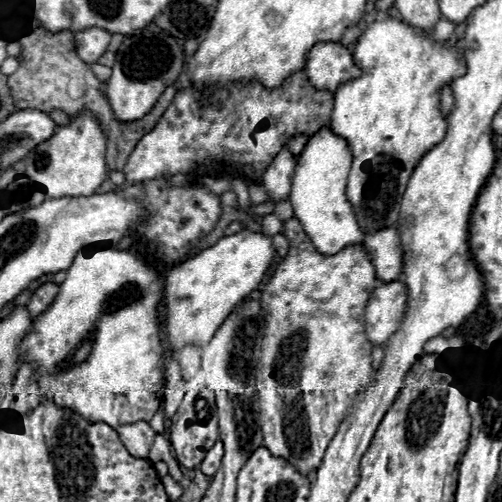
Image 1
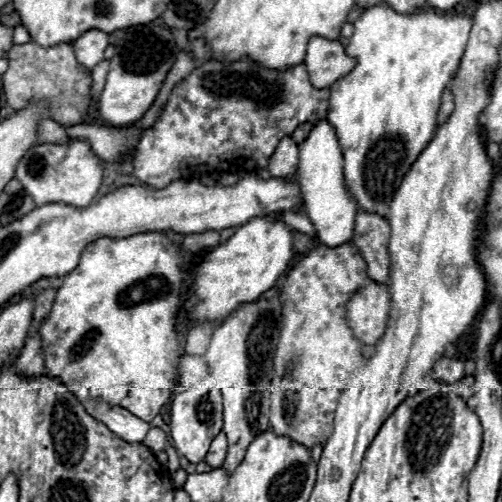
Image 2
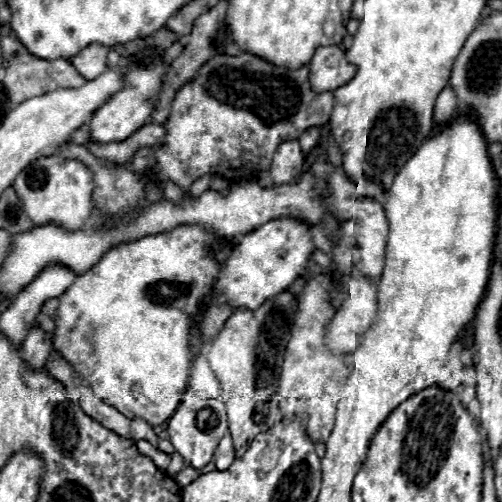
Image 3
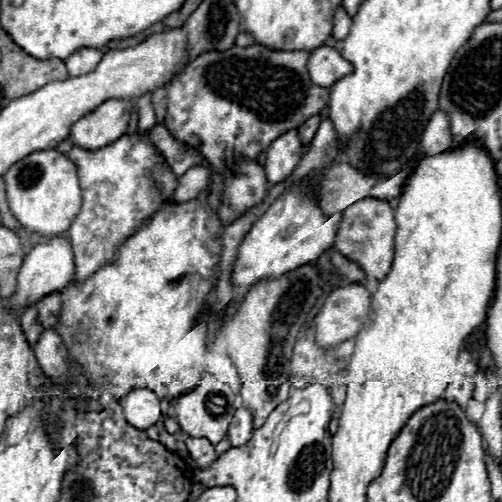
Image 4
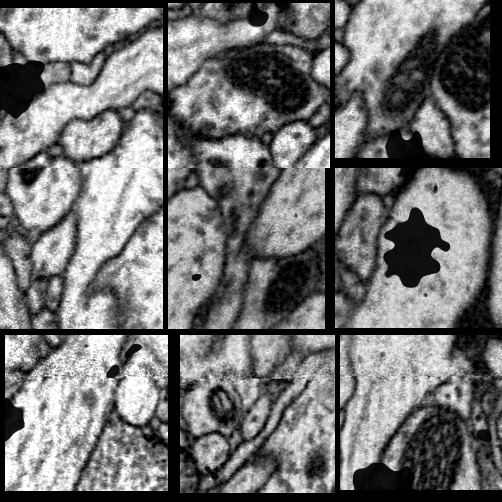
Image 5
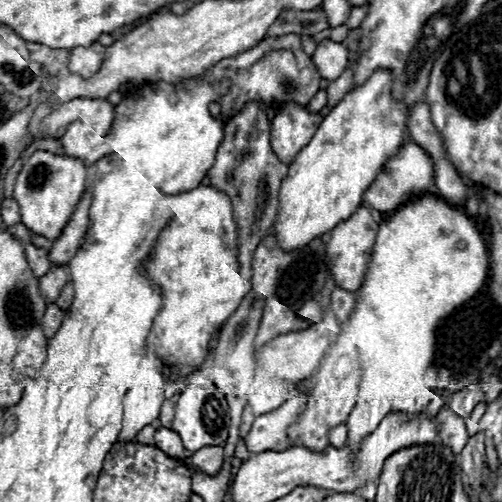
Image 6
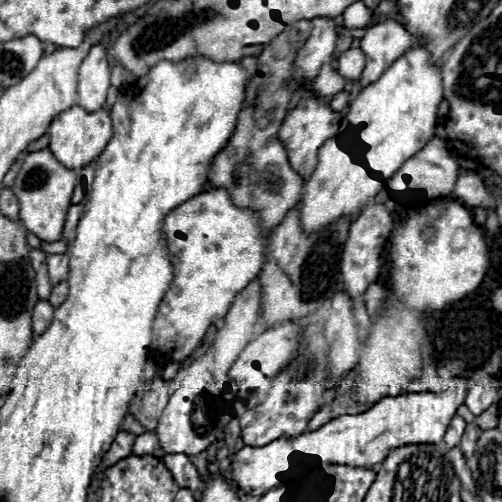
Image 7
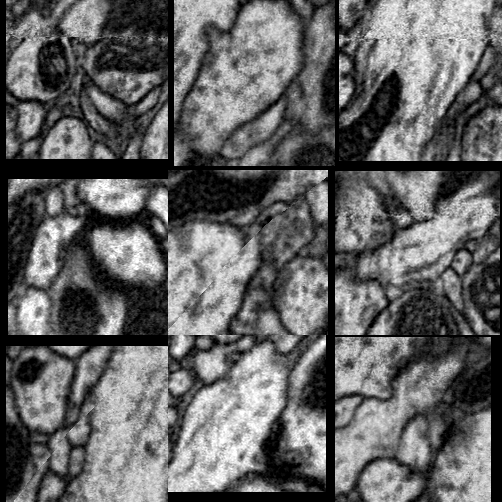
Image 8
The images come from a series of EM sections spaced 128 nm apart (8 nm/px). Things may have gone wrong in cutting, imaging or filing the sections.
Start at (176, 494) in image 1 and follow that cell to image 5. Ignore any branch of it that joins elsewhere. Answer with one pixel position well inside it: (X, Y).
(310, 450)

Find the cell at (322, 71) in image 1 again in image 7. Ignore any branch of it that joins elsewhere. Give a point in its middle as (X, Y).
(351, 63)

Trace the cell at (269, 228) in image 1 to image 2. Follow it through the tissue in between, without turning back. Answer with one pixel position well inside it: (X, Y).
(297, 222)

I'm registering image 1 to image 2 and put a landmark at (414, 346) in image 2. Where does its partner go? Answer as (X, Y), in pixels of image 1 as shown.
(413, 343)

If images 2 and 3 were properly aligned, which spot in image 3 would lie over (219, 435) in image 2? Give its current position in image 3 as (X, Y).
(219, 444)

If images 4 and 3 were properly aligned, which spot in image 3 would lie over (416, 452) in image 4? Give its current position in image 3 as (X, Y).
(408, 449)

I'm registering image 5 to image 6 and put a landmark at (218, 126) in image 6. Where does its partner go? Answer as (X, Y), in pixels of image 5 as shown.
(215, 133)

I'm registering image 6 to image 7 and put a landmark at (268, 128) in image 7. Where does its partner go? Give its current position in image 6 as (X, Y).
(263, 125)

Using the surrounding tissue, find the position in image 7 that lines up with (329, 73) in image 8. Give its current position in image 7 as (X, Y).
(314, 250)

